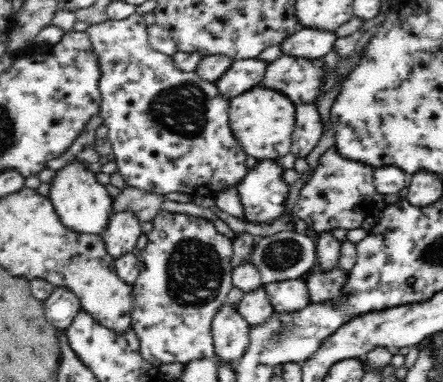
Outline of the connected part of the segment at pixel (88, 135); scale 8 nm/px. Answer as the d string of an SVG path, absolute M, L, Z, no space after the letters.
M100 115L91 118L83 132L77 136L68 151L63 153L59 158L47 162L49 169L61 170L68 164L81 163L88 171L97 174L102 164L99 162L99 155L95 152L95 131L96 128L104 123Z

